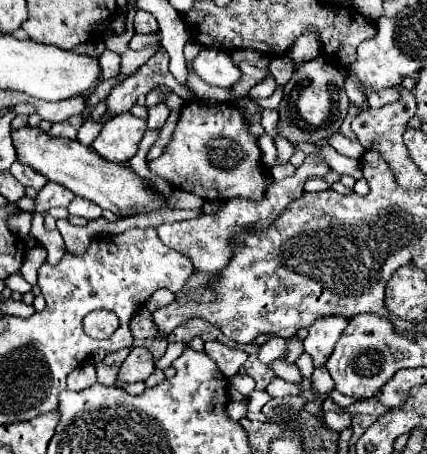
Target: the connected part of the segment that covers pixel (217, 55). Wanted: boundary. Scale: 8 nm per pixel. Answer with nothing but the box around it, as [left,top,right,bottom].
[190,48,240,88]

